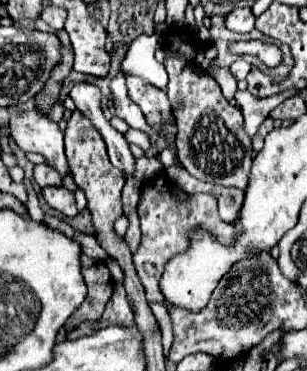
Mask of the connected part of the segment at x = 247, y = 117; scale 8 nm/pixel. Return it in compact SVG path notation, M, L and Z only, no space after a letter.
M238 90L236 92L236 102L238 102L240 112L244 116L244 132L250 138L254 138L254 134L258 132L258 126L264 122L264 118L284 98L286 98L286 94L276 94L276 96L268 96L268 98L254 98L248 90L244 90L244 92Z

